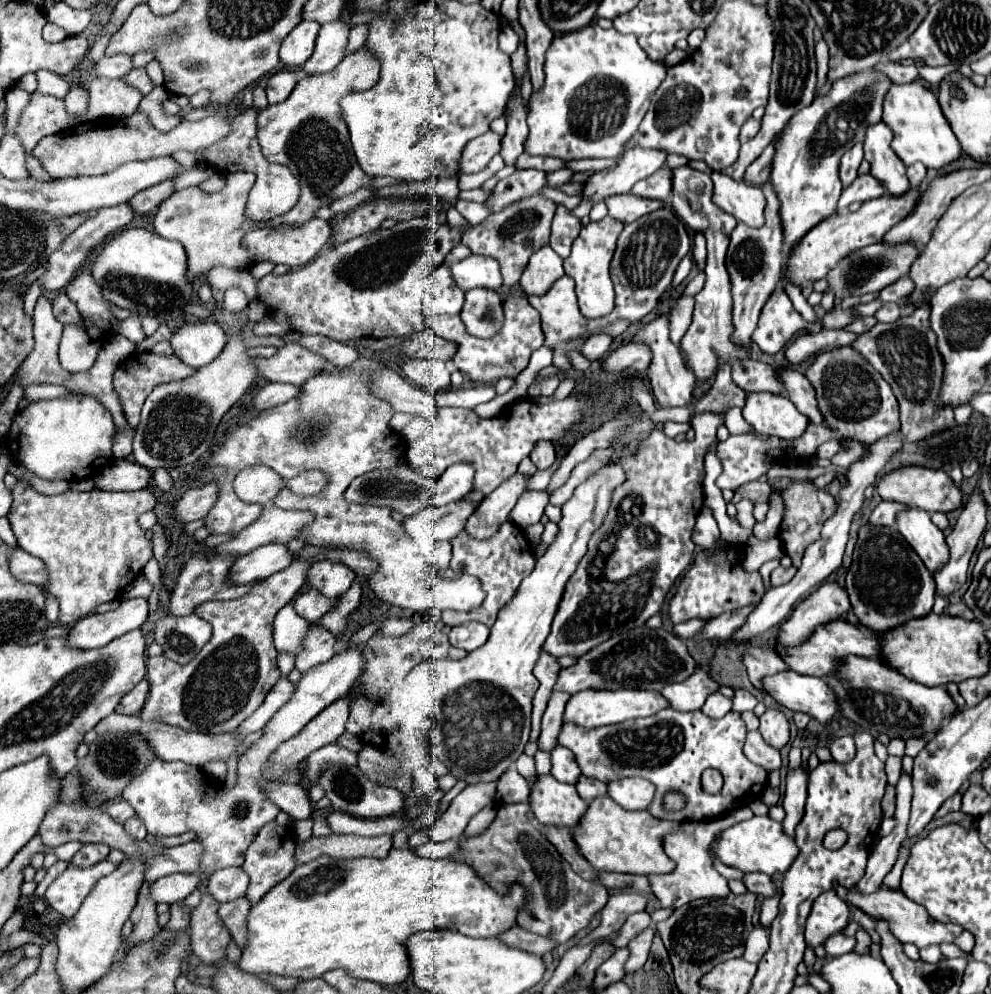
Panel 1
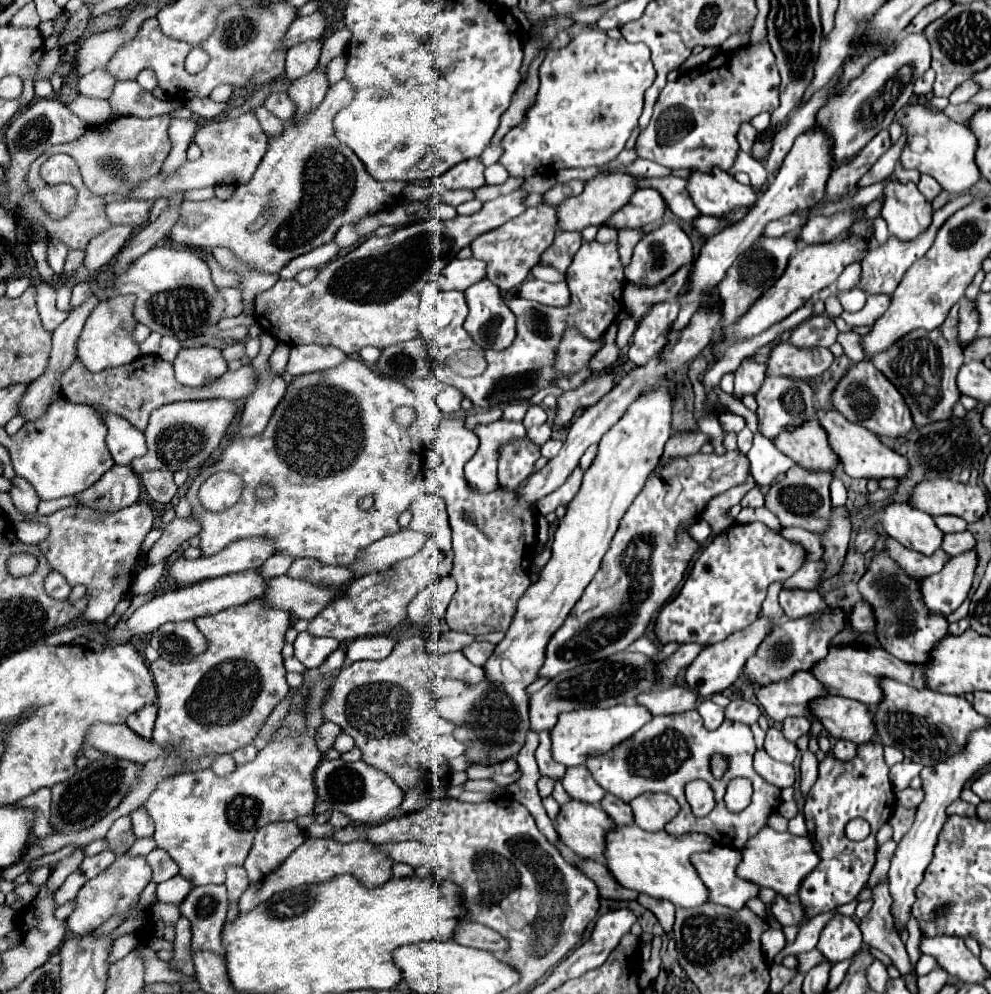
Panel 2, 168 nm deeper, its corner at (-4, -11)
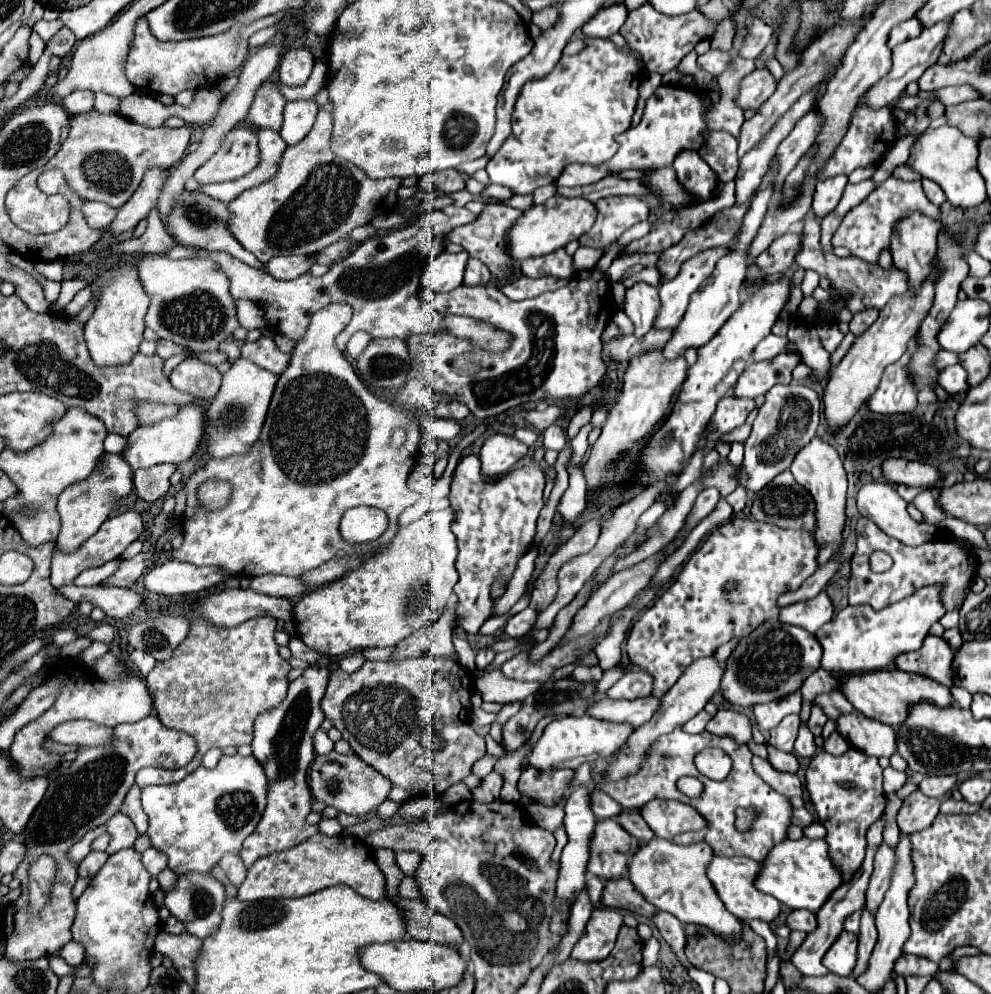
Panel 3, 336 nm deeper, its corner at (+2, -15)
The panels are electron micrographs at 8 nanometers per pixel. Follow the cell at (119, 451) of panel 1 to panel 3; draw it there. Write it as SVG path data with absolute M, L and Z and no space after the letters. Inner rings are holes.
M109 434L105 438L105 452L109 452L109 454L121 454L127 448L125 444L127 444L127 438L117 436L117 434Z

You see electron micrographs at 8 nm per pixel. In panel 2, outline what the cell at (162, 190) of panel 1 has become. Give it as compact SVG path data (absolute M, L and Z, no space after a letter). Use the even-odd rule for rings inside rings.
M123 200L123 202L111 202L105 206L105 214L113 224L145 224L149 218L153 202L145 200Z

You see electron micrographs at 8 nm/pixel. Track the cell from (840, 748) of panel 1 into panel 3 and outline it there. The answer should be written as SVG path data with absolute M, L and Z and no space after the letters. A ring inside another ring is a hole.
M833 732L827 740L825 740L825 750L833 756L841 756L845 750L849 750L849 742L841 738L839 732Z

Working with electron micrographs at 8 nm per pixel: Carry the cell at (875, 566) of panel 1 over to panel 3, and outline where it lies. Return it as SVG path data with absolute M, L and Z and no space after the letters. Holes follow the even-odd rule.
M929 634L917 652L903 652L901 656L897 656L895 666L903 672L929 676L931 680L937 680L939 684L949 688L951 658L953 650L949 648L949 644L943 638Z

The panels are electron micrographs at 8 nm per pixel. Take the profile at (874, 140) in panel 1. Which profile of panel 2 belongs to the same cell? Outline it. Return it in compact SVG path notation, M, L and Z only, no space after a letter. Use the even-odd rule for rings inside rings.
M889 178L889 184L885 188L883 218L889 226L889 234L897 236L903 242L909 242L931 226L933 206L923 198L915 184L899 184Z

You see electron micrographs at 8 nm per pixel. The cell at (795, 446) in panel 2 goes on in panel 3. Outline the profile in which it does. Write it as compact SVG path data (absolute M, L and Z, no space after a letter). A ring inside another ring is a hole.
M817 436L809 444L805 444L805 448L801 448L797 452L797 456L793 458L793 464L789 466L789 472L793 474L793 478L801 486L805 486L811 492L811 496L817 504L817 508L815 508L815 516L817 516L815 538L817 538L817 542L827 544L827 546L821 546L821 550L819 550L819 564L823 564L825 560L829 560L837 552L837 548L841 544L843 524L845 524L847 476L845 476L845 470L843 470L843 462L839 460L839 454L831 444L827 444L825 440L821 440Z

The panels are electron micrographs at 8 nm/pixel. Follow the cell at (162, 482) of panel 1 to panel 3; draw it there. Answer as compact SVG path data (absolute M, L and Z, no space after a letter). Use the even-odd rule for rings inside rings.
M159 464L147 470L137 470L133 472L133 486L139 498L143 498L145 502L157 502L159 498L163 498L169 490L169 478L171 474L177 470L177 466L173 464Z

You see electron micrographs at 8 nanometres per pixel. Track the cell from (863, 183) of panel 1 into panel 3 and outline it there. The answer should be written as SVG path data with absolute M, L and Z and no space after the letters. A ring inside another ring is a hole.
M785 232L777 240L773 240L773 244L765 252L761 252L755 260L769 274L785 272L785 270L789 270L793 266L795 256L801 252L801 244L803 244L803 236L801 234Z

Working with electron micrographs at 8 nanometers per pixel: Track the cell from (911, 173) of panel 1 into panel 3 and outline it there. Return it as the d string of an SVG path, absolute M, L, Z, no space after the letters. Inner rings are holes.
M923 180L923 190L925 190L925 196L929 198L929 202L933 202L935 206L939 206L939 204L943 204L947 198L945 198L945 194L943 194L943 190L933 182L933 180Z

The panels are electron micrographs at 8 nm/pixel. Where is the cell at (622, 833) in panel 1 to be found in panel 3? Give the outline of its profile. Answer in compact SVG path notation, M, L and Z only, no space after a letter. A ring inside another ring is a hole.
M655 836L651 840L639 840L637 850L627 860L627 874L633 888L641 896L645 896L645 900L657 906L657 910L665 910L681 922L715 928L717 934L723 934L725 938L733 940L739 936L743 922L731 912L727 912L719 896L713 892L713 884L709 884L709 878L705 876L705 864L711 858L713 850L705 842L677 846L671 840Z

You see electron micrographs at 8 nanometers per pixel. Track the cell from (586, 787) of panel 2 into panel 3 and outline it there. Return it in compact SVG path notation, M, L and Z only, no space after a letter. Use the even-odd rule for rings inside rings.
M599 790L591 794L589 804L591 804L591 810L593 810L593 814L597 816L597 820L617 818L617 816L621 814L621 806L619 806L615 800L611 800L605 792L599 792Z

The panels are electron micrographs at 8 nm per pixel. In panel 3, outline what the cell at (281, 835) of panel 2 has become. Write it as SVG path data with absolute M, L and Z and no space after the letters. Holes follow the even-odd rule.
M309 666L297 680L289 684L285 700L279 706L259 714L255 720L255 734L251 742L253 756L263 764L271 784L265 814L255 832L245 838L243 850L239 854L247 868L251 868L255 860L269 856L271 852L289 850L317 834L317 826L309 826L305 822L305 816L311 812L313 800L307 784L307 768L315 758L313 734L325 718L319 702L325 694L329 674L331 672L327 666Z

